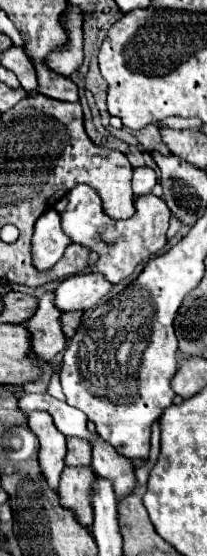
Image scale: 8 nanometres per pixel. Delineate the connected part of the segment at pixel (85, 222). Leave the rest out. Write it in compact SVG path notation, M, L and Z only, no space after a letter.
M89 185L73 187L67 199L69 199L67 209L61 213L61 227L65 235L69 235L73 243L79 243L99 255L95 265L91 265L91 273L105 275L113 285L129 277L141 261L151 259L167 243L165 233L169 227L171 213L169 213L169 207L163 203L163 199L153 193L137 197L135 215L125 221L109 219L109 215L105 215L103 211L101 197Z

